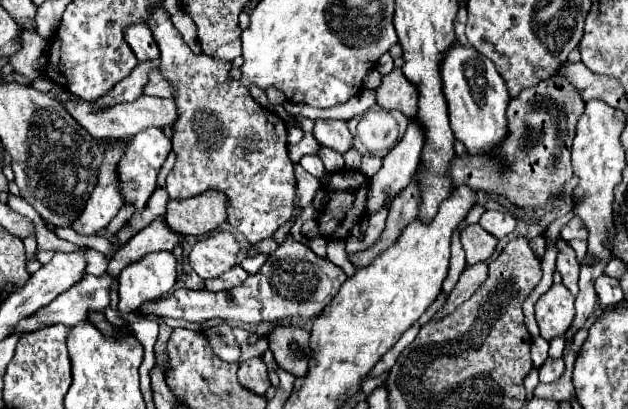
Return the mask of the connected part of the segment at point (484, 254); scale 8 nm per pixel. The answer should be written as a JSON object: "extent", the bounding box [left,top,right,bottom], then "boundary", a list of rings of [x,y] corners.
{"extent":[461,224,497,266],"boundary":[[[469,224],[461,230],[461,244],[467,254],[467,264],[471,266],[491,258],[497,246],[497,238],[489,234],[481,224]]]}

